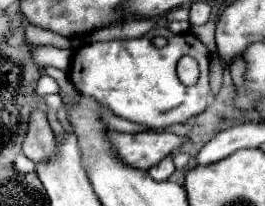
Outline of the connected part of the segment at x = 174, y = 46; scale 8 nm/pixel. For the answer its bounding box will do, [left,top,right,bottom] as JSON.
[70,26,210,128]

